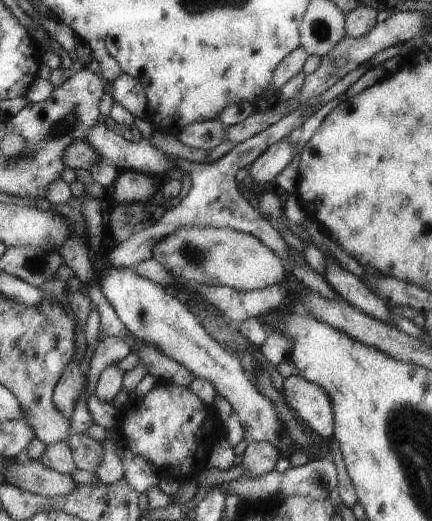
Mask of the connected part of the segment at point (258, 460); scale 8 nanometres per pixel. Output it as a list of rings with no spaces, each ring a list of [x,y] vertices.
[[[256,441],[247,443],[240,463],[243,470],[245,470],[243,477],[257,478],[257,476],[261,476],[265,472],[274,470],[278,458],[278,450],[269,442]]]

